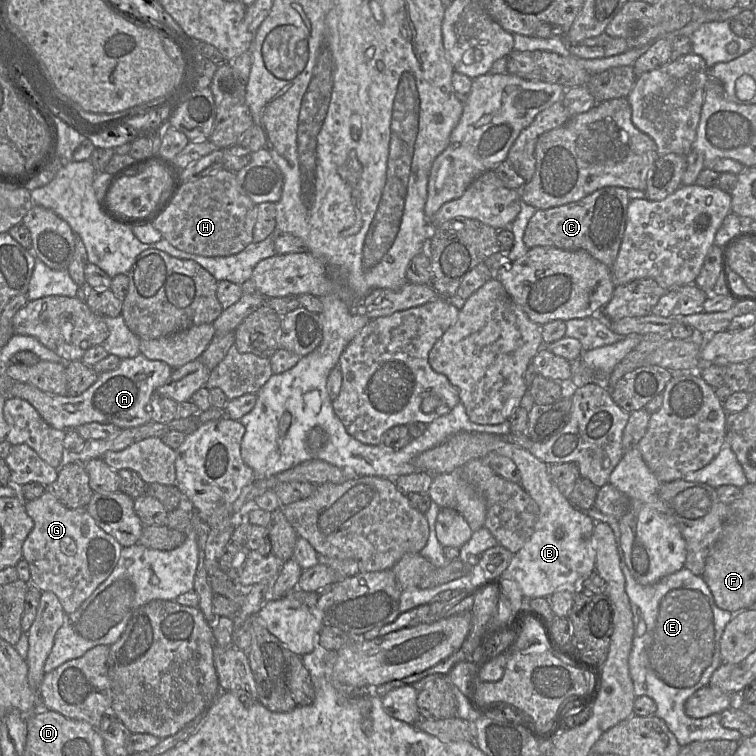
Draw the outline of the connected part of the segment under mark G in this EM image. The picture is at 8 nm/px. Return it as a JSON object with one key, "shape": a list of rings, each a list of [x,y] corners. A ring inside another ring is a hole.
{"shape":[[[48,489],[39,498],[26,501],[25,510],[34,522],[33,529],[22,545],[22,558],[29,565],[30,582],[42,592],[53,592],[64,612],[71,614],[110,576],[117,565],[123,546],[96,524],[86,508],[69,509]]]}

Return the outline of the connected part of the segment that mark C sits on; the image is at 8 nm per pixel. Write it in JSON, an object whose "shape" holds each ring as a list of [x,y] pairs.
{"shape":[[[610,186],[598,189],[576,202],[549,209],[537,209],[525,229],[524,244],[528,249],[555,247],[564,250],[584,250],[611,268],[624,236],[629,202],[627,189]]]}

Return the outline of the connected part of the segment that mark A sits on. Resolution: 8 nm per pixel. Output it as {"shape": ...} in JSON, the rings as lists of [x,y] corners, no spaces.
{"shape":[[[143,354],[122,359],[119,366],[98,375],[96,382],[78,396],[48,394],[37,387],[15,381],[11,396],[28,401],[51,427],[59,430],[74,430],[90,422],[113,424],[121,429],[137,427],[152,421],[149,401],[167,379],[173,368],[160,360],[150,360]]]}

